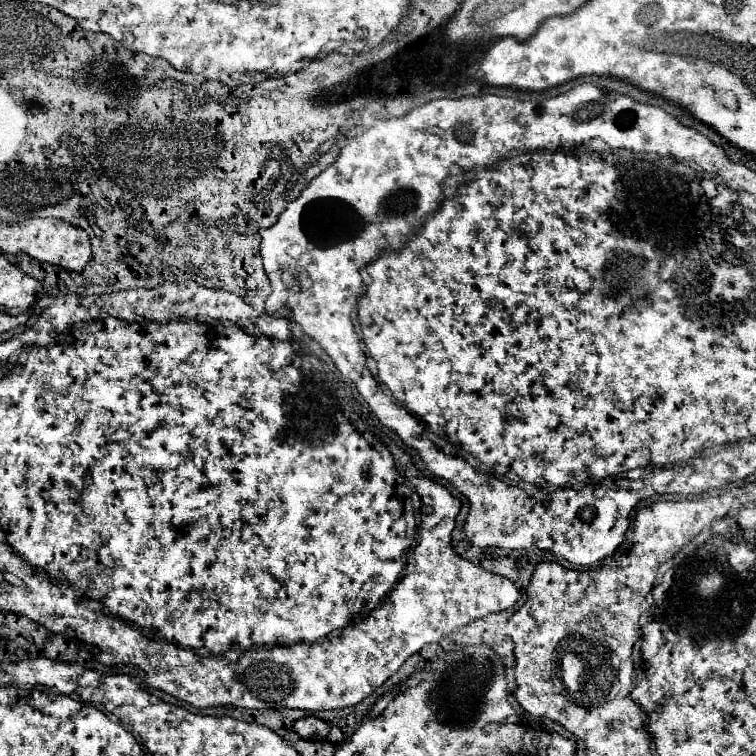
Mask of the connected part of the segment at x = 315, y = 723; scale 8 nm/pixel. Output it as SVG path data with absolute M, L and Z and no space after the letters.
M316 716L300 718L294 722L294 730L300 734L304 740L324 740L328 734L328 724Z

